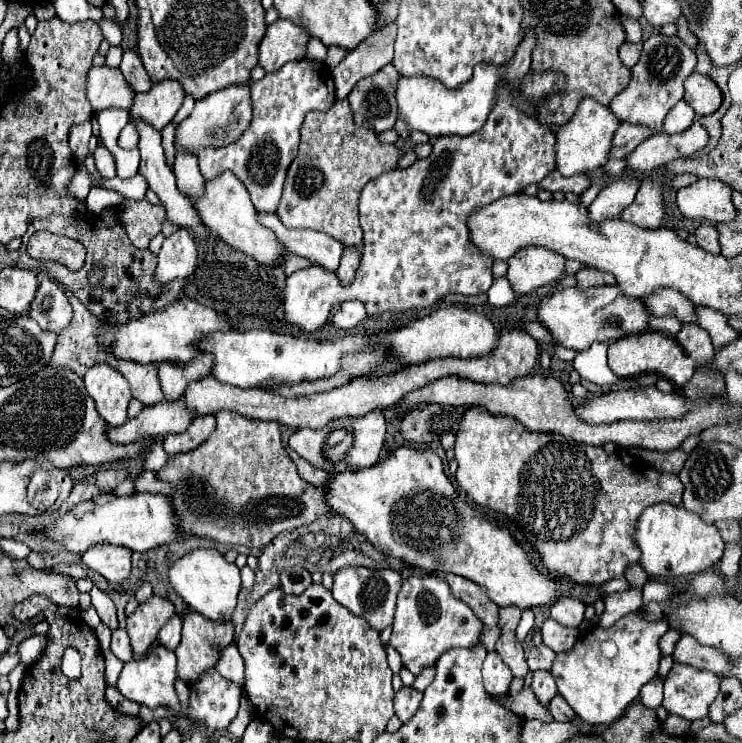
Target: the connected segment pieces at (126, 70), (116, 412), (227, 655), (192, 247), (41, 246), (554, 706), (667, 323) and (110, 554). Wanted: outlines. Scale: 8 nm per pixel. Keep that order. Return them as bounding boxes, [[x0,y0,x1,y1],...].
[[120,50,152,92],[84,364,132,426],[216,644,244,684],[154,228,198,284],[28,232,86,270],[548,694,576,722],[650,316,682,338],[82,546,132,584]]

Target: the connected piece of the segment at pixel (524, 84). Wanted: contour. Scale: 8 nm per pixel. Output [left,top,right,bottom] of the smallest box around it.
[284,72,564,332]

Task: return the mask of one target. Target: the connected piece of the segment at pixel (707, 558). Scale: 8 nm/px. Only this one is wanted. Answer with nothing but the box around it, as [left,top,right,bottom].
[634,504,724,576]

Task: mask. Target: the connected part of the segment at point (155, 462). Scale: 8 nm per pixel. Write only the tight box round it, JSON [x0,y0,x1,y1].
[144,442,168,470]

